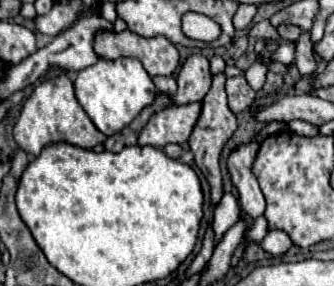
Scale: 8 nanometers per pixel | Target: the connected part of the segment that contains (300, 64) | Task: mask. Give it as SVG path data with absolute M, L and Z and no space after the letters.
M301 31L299 39L295 41L295 65L301 75L309 75L315 71L315 57L309 31Z

